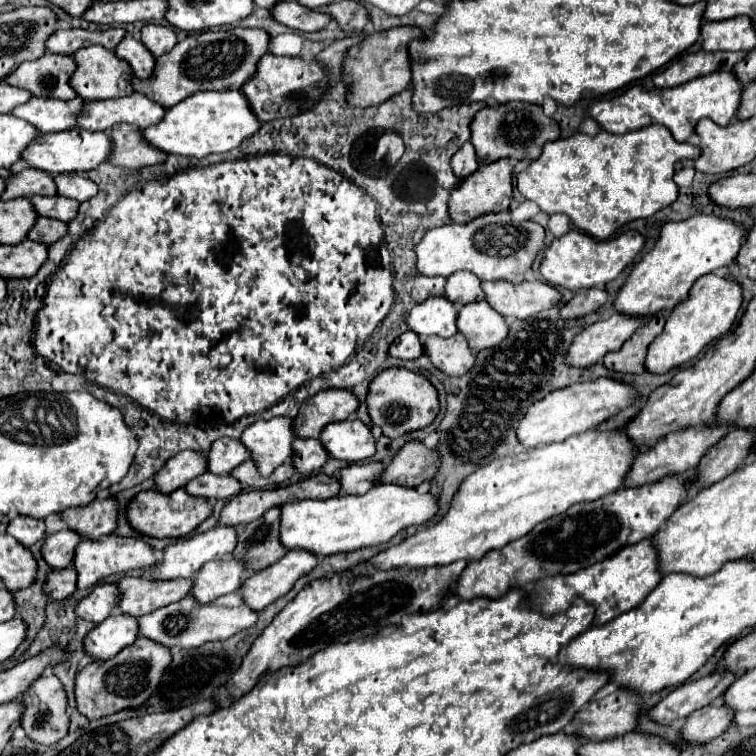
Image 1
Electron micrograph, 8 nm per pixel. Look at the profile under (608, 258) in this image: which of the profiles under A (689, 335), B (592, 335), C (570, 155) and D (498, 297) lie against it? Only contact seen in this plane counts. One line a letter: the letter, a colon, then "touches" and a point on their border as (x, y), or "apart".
A: apart
B: apart
C: touches (598, 238)
D: touches (551, 284)

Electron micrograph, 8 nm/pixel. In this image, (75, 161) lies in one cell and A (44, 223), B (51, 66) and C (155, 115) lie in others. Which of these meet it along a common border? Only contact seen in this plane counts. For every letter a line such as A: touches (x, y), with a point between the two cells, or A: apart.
A: apart
B: apart
C: touches (90, 130)

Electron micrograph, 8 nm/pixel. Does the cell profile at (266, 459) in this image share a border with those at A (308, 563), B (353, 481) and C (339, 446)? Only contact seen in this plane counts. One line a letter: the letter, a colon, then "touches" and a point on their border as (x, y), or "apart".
A: apart
B: apart
C: apart

